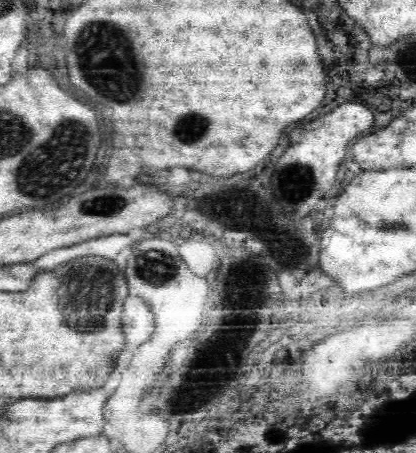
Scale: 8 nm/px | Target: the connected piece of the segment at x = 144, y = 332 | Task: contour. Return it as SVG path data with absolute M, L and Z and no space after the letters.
M129 296L125 300L125 316L123 316L129 342L143 342L155 330L153 318L155 314L143 298Z

